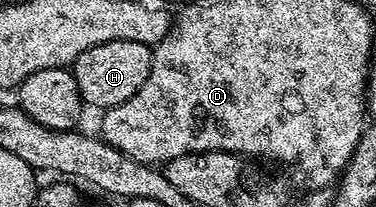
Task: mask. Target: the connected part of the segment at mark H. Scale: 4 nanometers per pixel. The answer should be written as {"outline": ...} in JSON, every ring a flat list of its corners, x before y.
{"outline":[[110,40,106,44,98,44,94,48,86,48,78,60,71,64,71,72,78,84,78,92,85,103,97,106,100,112,112,106,122,104,146,84,146,76,150,76,153,47,134,40]]}

